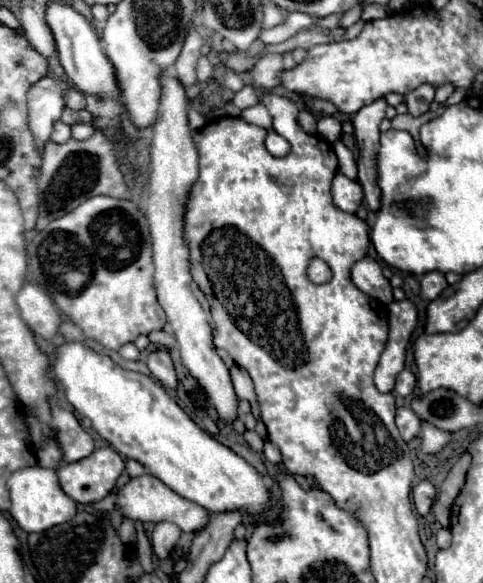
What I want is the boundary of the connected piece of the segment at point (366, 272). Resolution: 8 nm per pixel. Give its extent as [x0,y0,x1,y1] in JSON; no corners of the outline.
[352,258,392,304]

